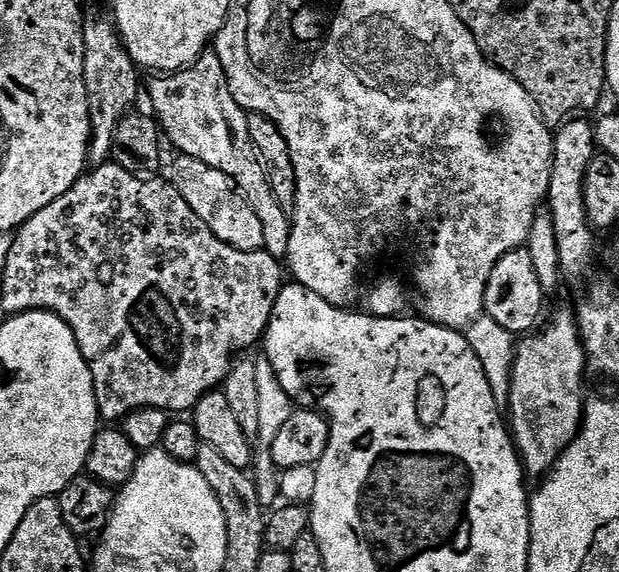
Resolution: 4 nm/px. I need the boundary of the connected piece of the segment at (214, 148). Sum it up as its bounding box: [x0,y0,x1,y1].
[145,52,291,260]

